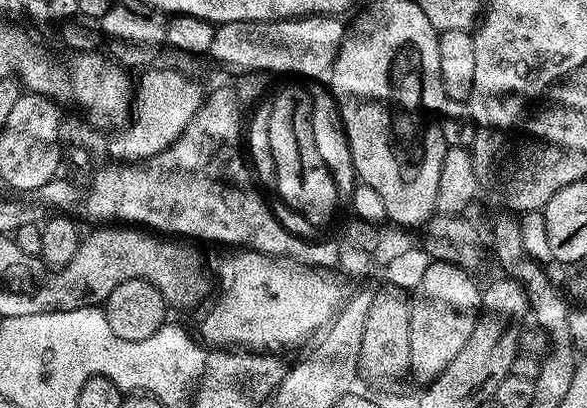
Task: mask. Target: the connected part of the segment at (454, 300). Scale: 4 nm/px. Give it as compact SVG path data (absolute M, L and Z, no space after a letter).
M428 262L424 269L424 276L421 277L421 283L417 285L413 294L410 296L411 316L409 317L409 357L411 358L412 376L416 375L420 379L420 384L426 385L431 380L436 379L445 369L445 365L449 365L449 361L453 361L453 357L457 357L457 353L461 353L465 341L469 341L469 337L473 337L473 325L477 325L477 317L479 316L479 308L481 306L481 287L475 284L470 274L462 271L459 267L454 267L448 263Z

